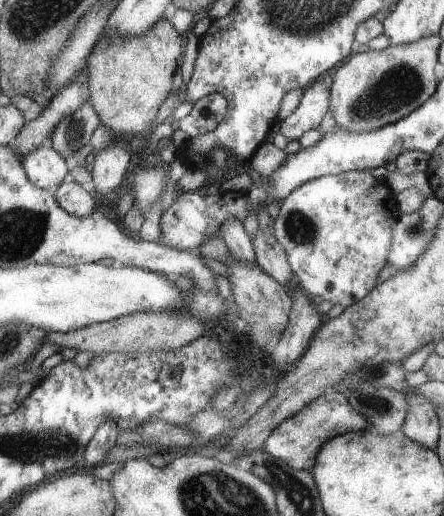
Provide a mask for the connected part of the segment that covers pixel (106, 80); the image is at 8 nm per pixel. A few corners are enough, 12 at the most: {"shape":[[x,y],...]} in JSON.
{"shape":[[182,35],[101,37],[88,102],[117,137],[151,131]]}

